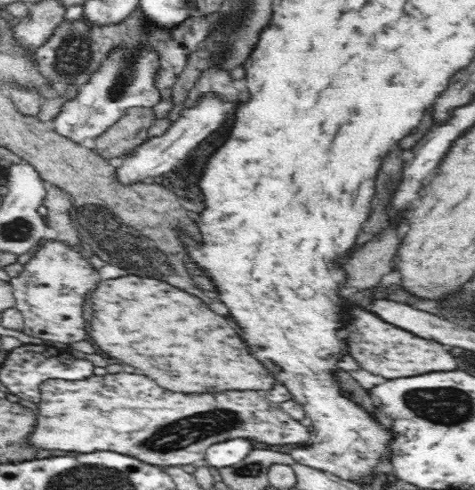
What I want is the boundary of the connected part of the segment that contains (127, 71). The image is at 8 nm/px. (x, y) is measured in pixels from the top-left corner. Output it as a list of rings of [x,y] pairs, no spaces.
[[[145,36],[138,44],[116,46],[112,48],[108,55],[101,61],[100,67],[89,77],[89,80],[79,86],[77,96],[65,102],[60,112],[54,118],[55,131],[58,135],[63,135],[74,143],[82,143],[84,139],[97,138],[104,133],[110,126],[113,126],[129,107],[149,107],[152,108],[160,99],[160,88],[156,86],[156,71],[160,69],[160,54],[146,46],[143,41]]]

